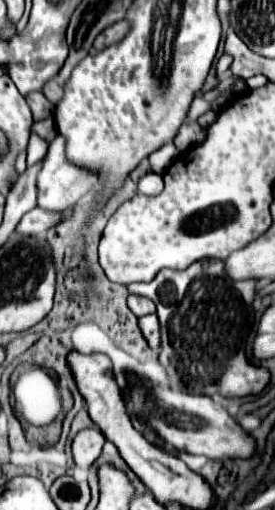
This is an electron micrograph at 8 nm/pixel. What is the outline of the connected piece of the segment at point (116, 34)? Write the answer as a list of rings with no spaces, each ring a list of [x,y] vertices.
[[[124,18],[124,20],[120,20],[118,24],[106,28],[106,30],[96,38],[94,48],[96,48],[96,50],[104,50],[104,48],[108,48],[108,46],[120,42],[120,40],[128,34],[128,24],[130,24],[130,20]]]

